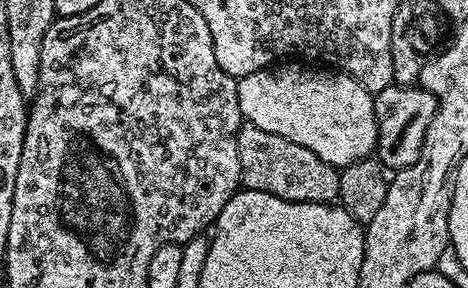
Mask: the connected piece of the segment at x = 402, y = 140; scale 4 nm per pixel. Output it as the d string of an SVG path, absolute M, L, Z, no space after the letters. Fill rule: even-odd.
M394 83L385 90L374 93L375 117L379 126L377 156L384 169L408 168L417 162L427 140L427 131L439 111L439 101L434 92L422 86ZM391 168L391 169L390 169Z

